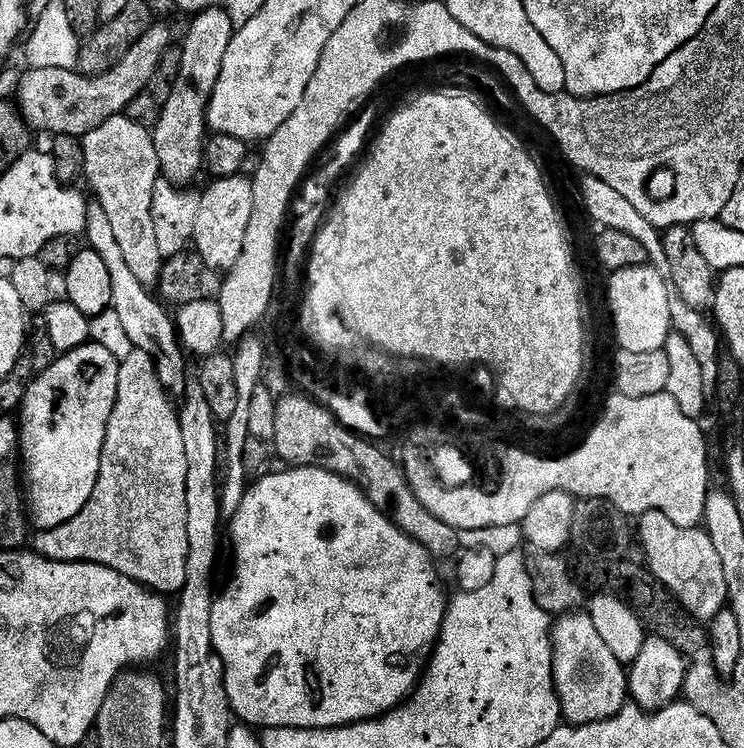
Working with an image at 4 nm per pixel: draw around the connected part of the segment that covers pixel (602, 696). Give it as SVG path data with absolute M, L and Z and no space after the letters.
M575 610L567 615L561 615L552 625L552 677L556 696L560 700L561 717L572 726L593 724L599 720L608 720L612 716L617 716L630 700L625 665L620 664L618 658L613 655L613 651L603 642L597 627L584 610Z

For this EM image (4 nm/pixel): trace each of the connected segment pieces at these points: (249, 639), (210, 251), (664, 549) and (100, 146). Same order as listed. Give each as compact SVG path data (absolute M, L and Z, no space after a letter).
M289 467L288 472L269 471L267 476L255 481L245 491L242 502L238 506L238 510L231 516L230 524L232 524L232 556L236 559L236 565L232 568L232 581L224 588L224 593L217 595L212 601L212 613L210 614L210 634L214 638L214 650L222 658L222 666L224 667L224 685L226 686L226 694L228 701L232 707L235 719L243 722L245 725L251 726L256 730L265 728L345 728L348 724L360 724L363 720L374 720L385 716L387 712L394 708L399 708L405 700L411 696L412 691L416 689L420 683L421 675L432 658L432 649L436 646L436 640L440 636L442 630L442 622L444 621L444 609L446 607L446 595L444 596L444 588L440 585L440 576L436 573L433 557L429 556L427 550L423 548L417 540L412 540L405 532L400 529L393 520L389 520L387 516L383 516L377 508L365 498L363 492L356 487L355 484L348 480L343 480L338 474L327 472L321 468L297 468Z
M221 176L211 181L208 189L200 192L200 205L192 239L194 251L212 270L227 270L242 255L242 242L246 242L246 226L250 226L250 213L254 210L254 194L249 177Z
M645 512L638 520L638 544L644 547L643 559L660 587L671 592L693 618L711 622L728 604L728 583L718 559L718 550L703 527L674 526L661 512Z
M127 114L110 118L110 122L102 122L98 130L90 130L90 134L82 137L84 145L84 175L92 187L95 203L105 210L107 219L114 230L114 237L118 240L119 249L126 265L129 266L138 282L145 286L156 286L160 282L160 266L162 257L159 252L157 235L154 230L154 218L152 217L152 201L154 199L155 184L161 175L158 162L158 150L154 150L154 142L149 129L143 128L138 122L134 122Z

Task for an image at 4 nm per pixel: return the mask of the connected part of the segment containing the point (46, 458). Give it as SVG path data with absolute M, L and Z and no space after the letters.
M67 300L55 302L48 304L42 319L53 348L68 353L29 383L18 413L26 512L31 527L42 532L70 522L90 502L120 377L118 360L105 346L89 342L89 317Z

